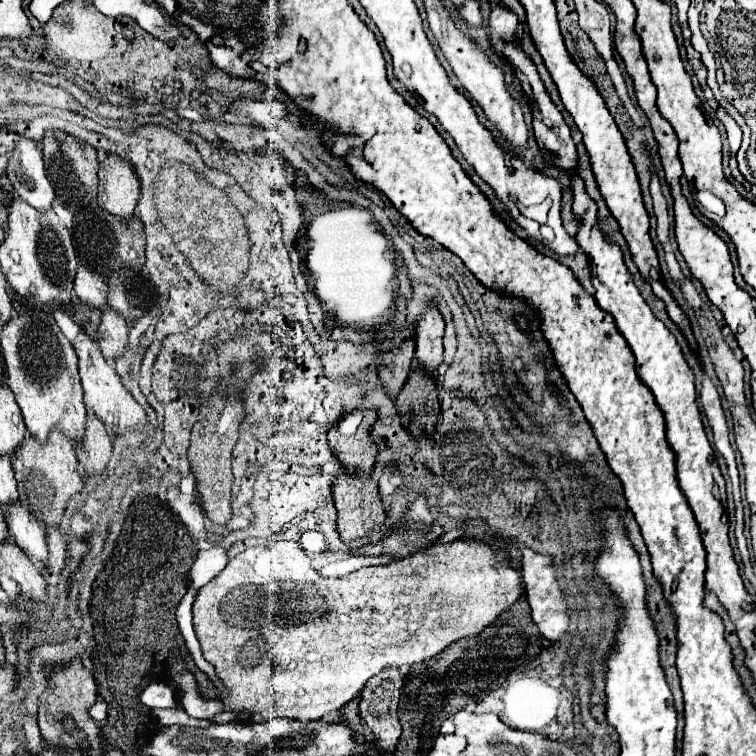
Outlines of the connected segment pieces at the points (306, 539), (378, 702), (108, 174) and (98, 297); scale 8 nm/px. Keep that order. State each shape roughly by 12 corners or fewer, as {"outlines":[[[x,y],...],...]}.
{"outlines":[[[307,530],[299,540],[305,552],[321,552],[325,538],[321,532]],[[385,668],[361,690],[359,714],[381,752],[401,736],[403,674]],[[117,156],[99,166],[99,208],[129,220],[139,198],[133,166]],[[79,266],[75,292],[83,304],[103,312],[107,284],[89,268]]]}

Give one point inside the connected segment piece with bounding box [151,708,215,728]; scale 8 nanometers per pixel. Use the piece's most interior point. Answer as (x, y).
(174, 716)

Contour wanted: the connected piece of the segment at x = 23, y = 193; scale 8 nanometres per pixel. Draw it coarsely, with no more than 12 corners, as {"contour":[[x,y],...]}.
{"contour":[[21,136],[7,176],[37,212],[53,208],[55,190],[41,148]]}

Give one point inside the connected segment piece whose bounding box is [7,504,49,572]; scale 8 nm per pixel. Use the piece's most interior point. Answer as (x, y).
(25, 531)

